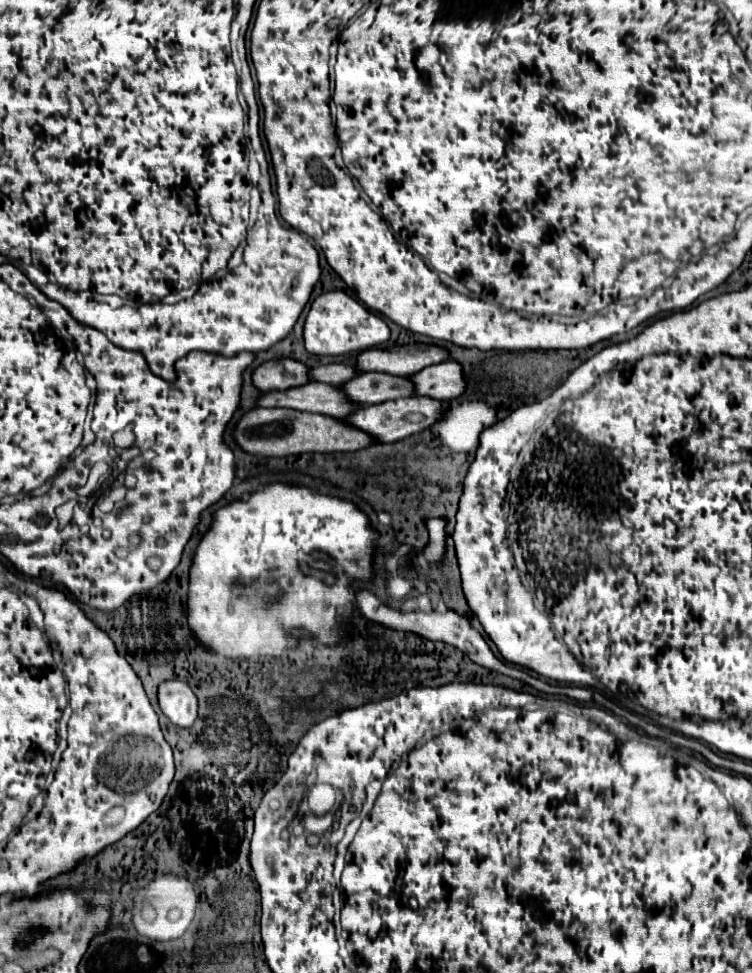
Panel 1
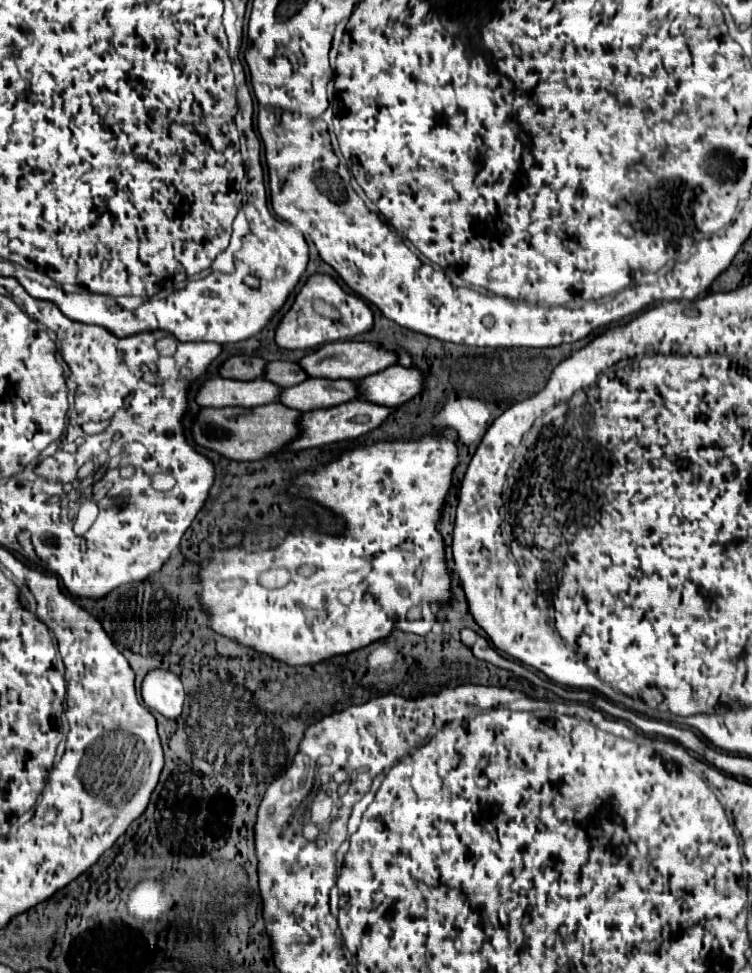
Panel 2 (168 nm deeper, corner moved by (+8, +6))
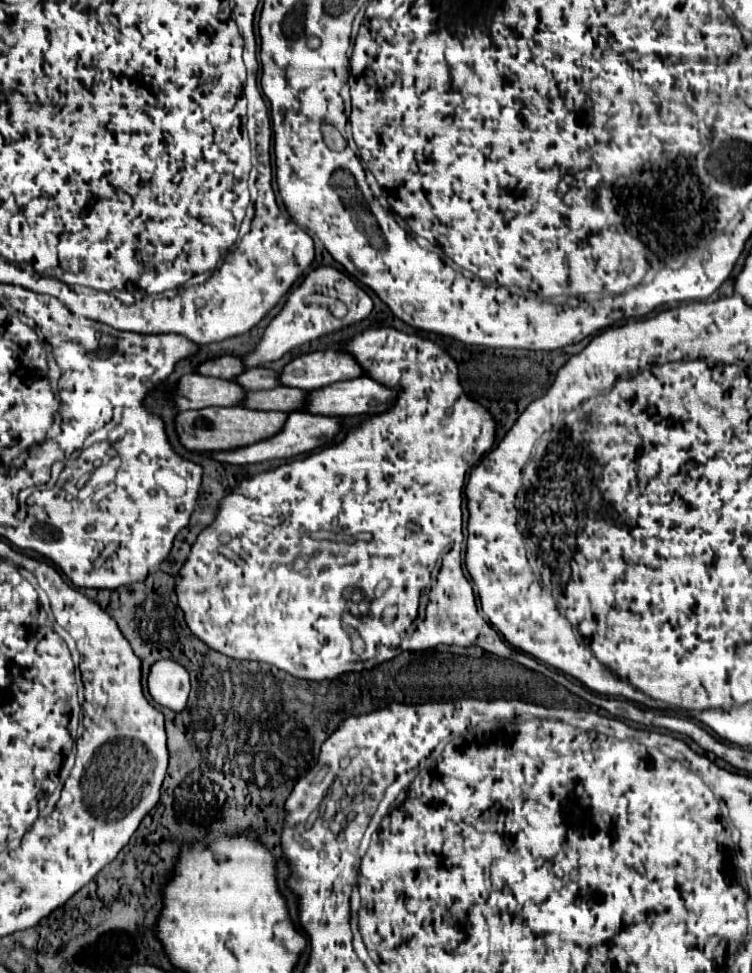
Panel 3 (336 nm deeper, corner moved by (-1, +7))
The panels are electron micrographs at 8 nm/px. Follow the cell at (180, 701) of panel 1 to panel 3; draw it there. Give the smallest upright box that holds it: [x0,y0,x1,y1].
[147,659,191,713]

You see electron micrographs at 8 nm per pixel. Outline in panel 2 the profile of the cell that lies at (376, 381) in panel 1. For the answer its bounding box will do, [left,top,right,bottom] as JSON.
[280,378,356,412]

